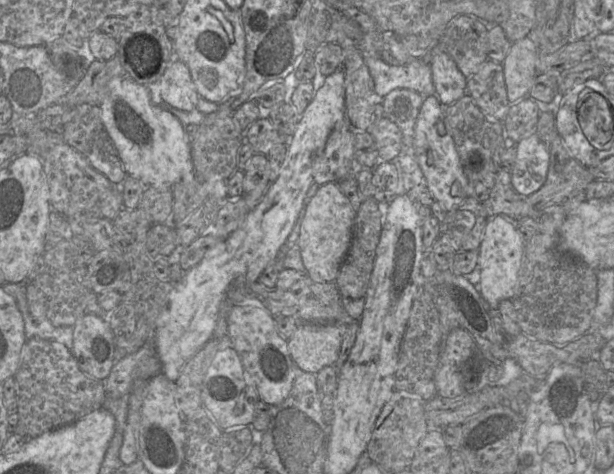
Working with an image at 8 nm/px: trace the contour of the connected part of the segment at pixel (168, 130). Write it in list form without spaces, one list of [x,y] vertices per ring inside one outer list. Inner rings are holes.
[[[129,77],[113,79],[99,107],[102,123],[127,175],[136,178],[144,187],[172,187],[185,174],[193,171],[185,127],[163,104],[153,103],[147,85]]]

